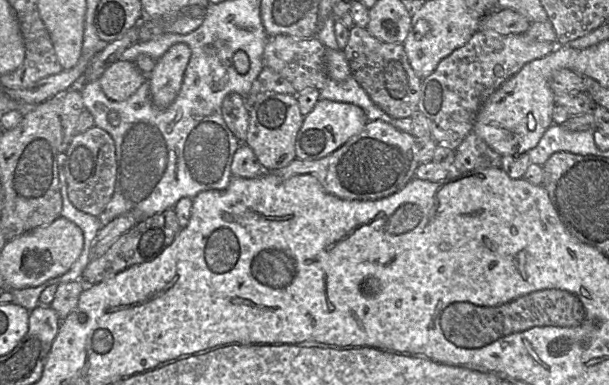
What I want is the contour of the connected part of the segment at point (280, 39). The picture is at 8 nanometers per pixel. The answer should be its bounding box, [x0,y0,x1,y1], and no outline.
[263,35,330,93]

